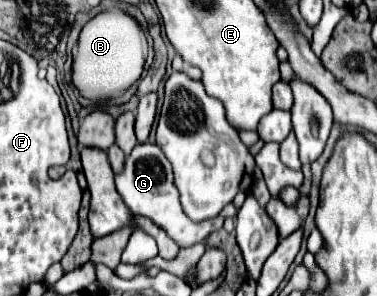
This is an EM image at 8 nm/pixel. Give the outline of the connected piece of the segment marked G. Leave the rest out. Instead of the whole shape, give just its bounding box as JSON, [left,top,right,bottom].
[115,142,237,248]

